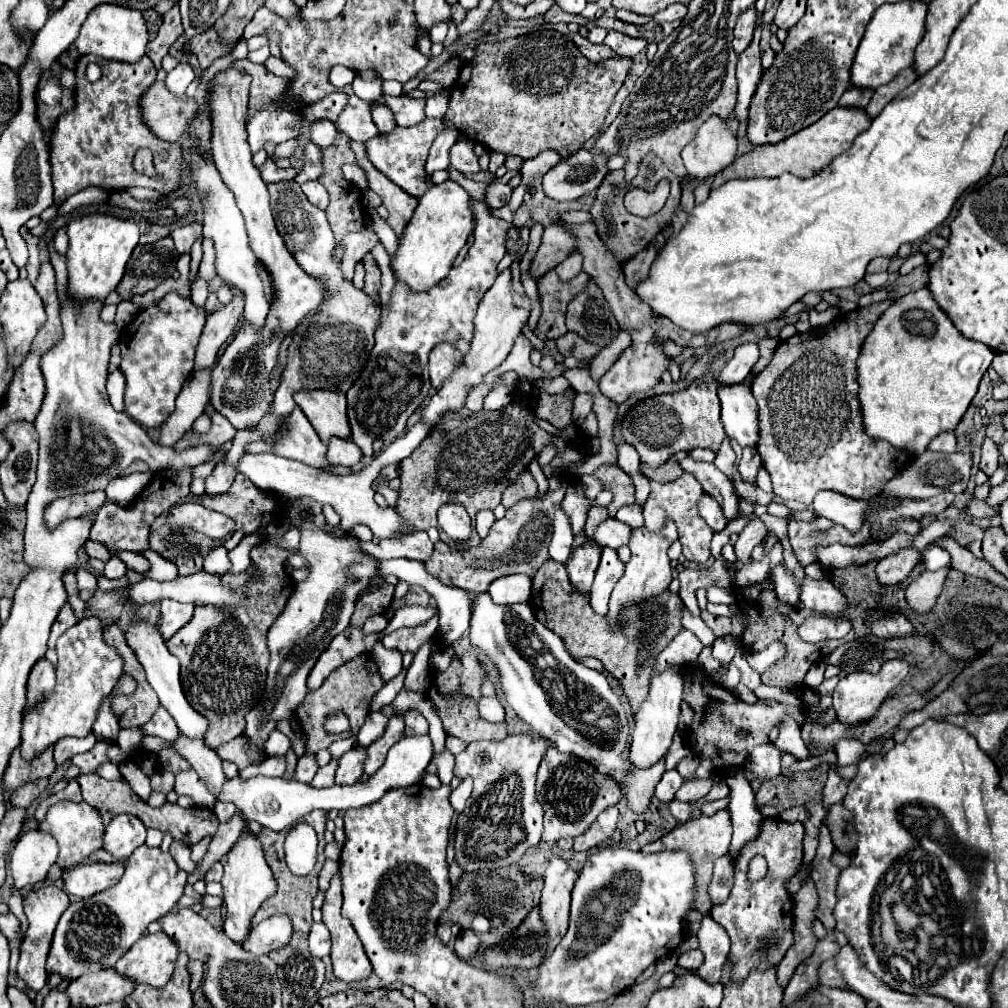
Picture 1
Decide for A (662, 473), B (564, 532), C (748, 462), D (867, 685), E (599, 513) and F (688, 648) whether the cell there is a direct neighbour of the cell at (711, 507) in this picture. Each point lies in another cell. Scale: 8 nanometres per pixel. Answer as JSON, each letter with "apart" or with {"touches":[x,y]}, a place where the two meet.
{"A":"apart","B":"apart","C":"apart","D":"apart","E":"apart","F":"apart"}

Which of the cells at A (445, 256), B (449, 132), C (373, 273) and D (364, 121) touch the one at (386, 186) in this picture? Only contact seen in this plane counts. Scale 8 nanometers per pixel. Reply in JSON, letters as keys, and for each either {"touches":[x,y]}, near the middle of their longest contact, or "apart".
{"A":{"touches":[409,218]},"B":"apart","C":"apart","D":{"touches":[357,140]}}

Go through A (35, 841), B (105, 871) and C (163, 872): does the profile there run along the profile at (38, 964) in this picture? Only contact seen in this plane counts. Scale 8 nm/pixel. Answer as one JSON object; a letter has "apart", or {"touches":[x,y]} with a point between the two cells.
{"A":{"touches":[36,885]},"B":{"touches":[67,893]},"C":{"touches":[52,937]}}

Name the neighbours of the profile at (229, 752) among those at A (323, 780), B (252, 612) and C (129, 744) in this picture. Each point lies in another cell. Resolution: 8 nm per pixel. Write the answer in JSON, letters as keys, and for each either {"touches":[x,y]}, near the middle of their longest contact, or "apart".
{"A":"apart","B":{"touches":[228,741]},"C":"apart"}

